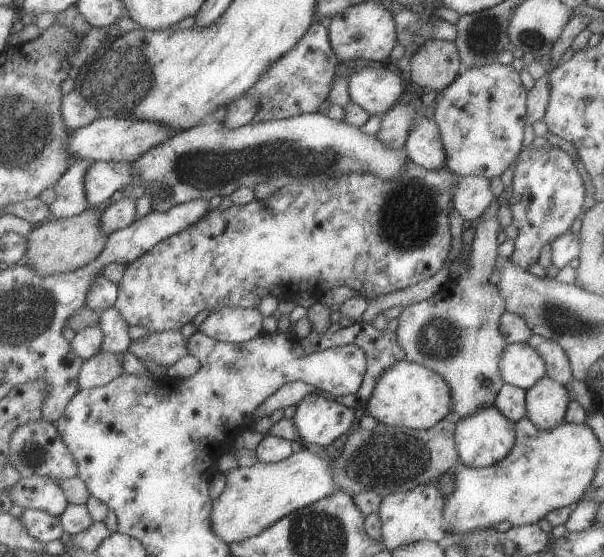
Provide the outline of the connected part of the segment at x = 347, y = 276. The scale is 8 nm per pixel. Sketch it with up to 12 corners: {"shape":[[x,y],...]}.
{"shape":[[452,171],[346,173],[212,209],[115,307],[180,331],[266,295],[373,301],[450,252]]}

